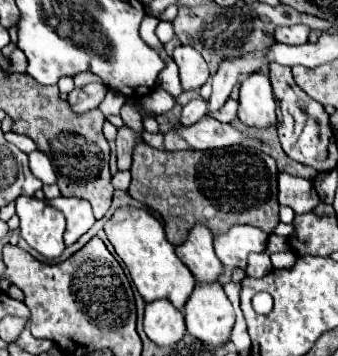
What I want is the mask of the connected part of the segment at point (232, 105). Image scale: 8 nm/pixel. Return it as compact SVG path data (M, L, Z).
M227 99L223 109L219 113L211 113L211 117L215 117L221 123L231 123L237 117L237 109L239 109L239 103L235 99Z

